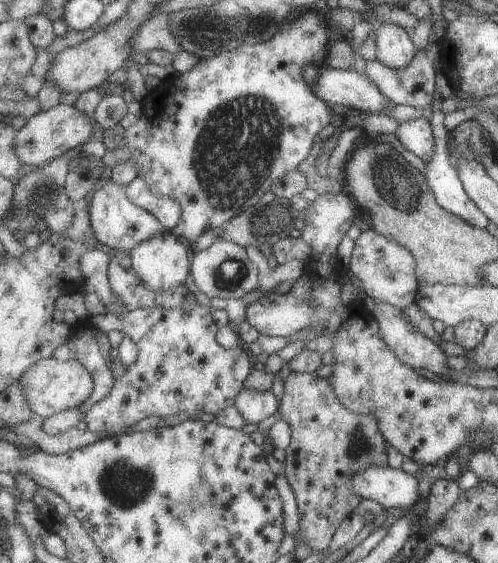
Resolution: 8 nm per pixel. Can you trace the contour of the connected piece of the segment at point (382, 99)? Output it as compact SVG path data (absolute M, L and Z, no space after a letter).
M318 66L317 69L314 94L318 94L318 98L324 98L330 105L342 104L356 111L373 114L388 114L391 110L386 106L386 96L376 88L376 84L353 69L330 66Z

